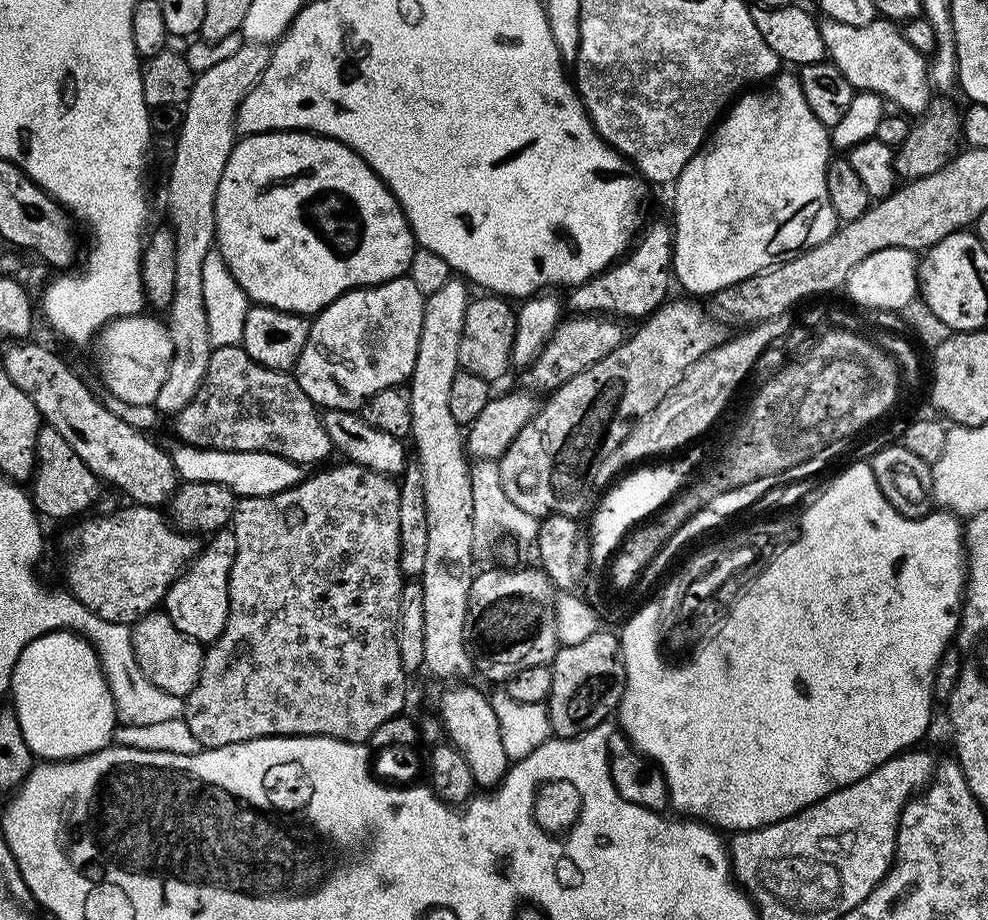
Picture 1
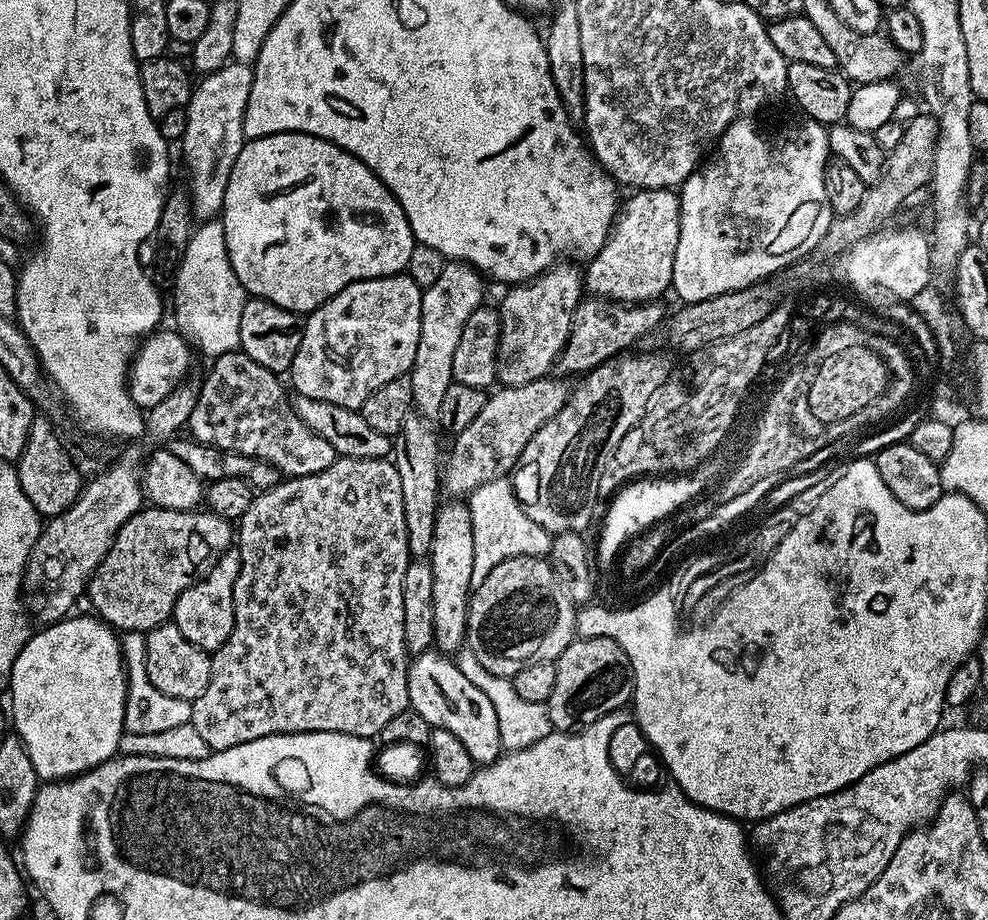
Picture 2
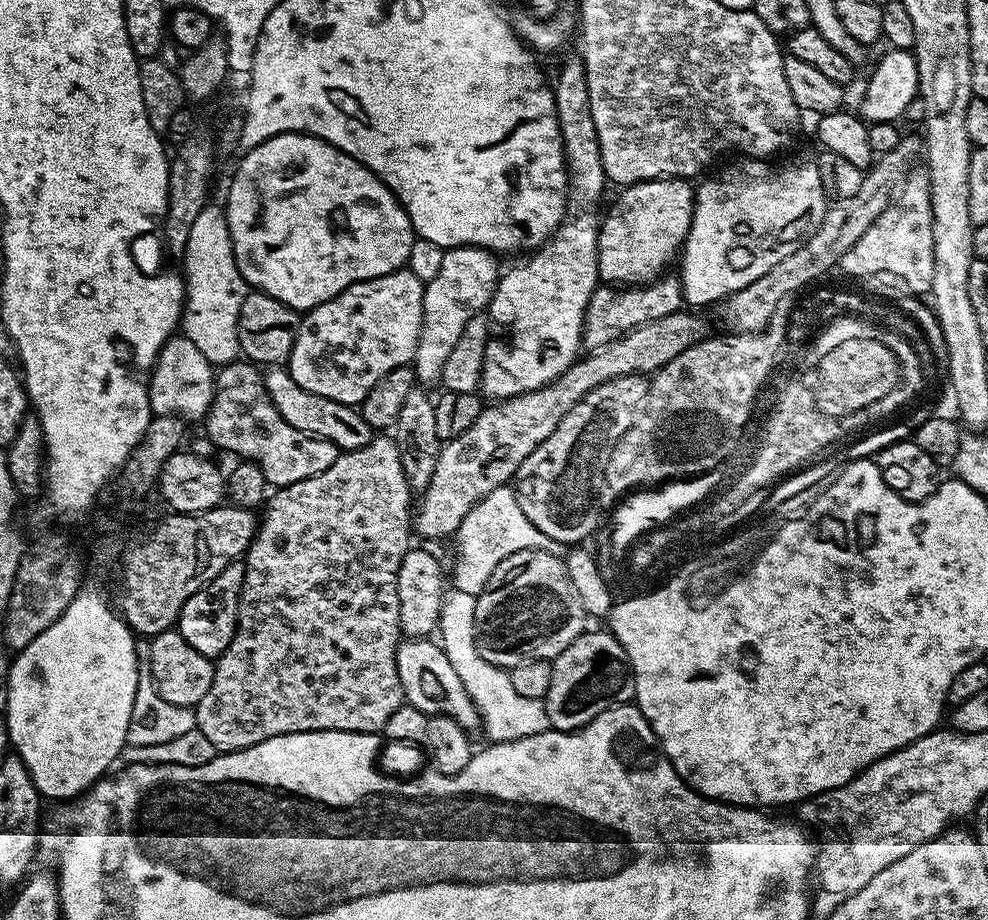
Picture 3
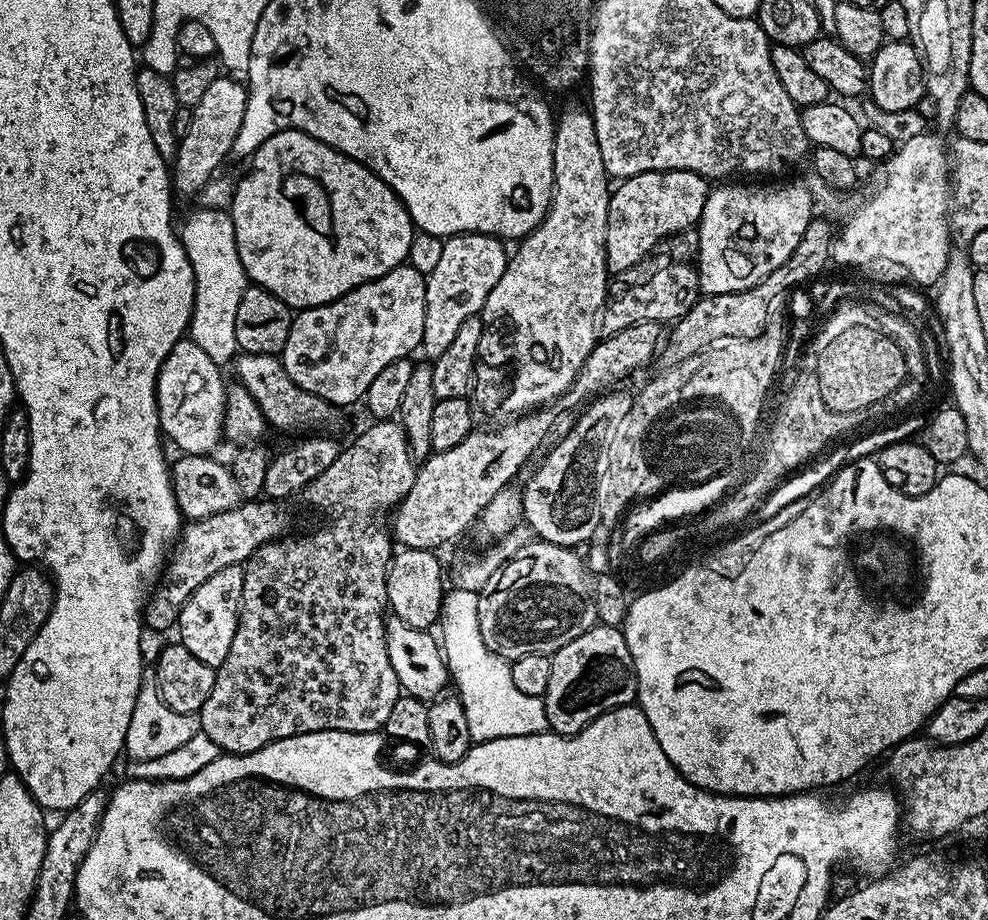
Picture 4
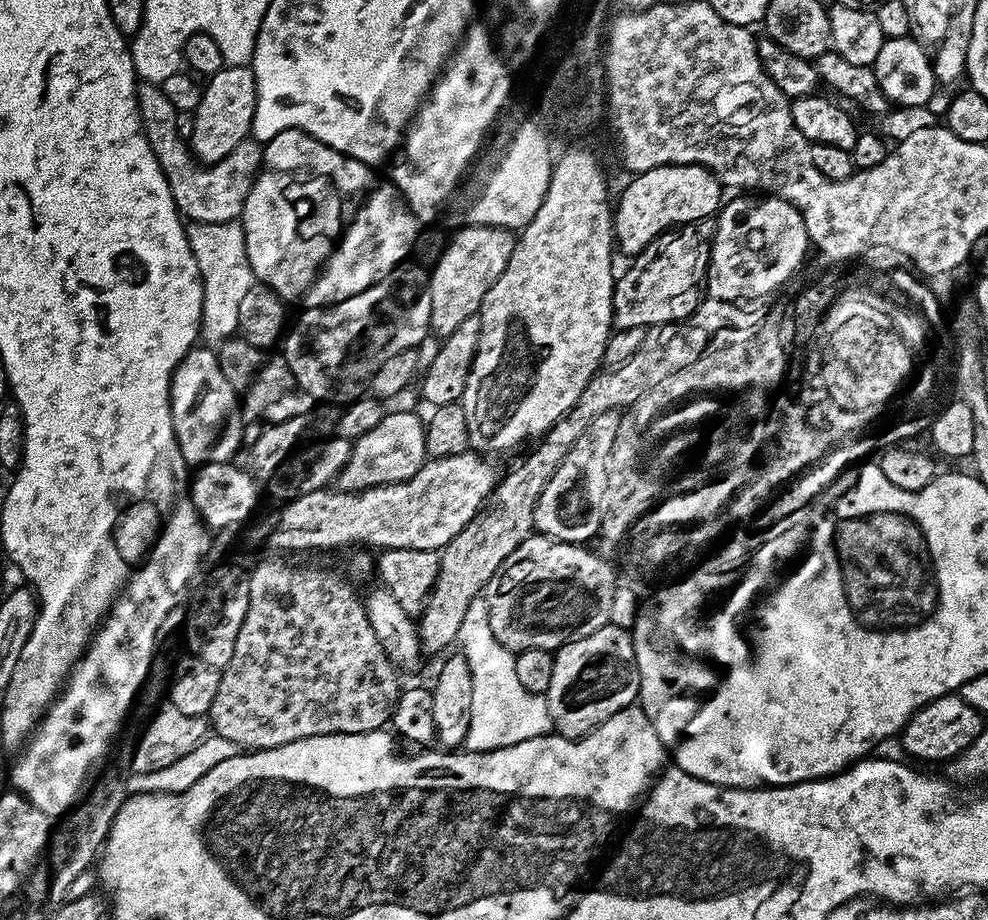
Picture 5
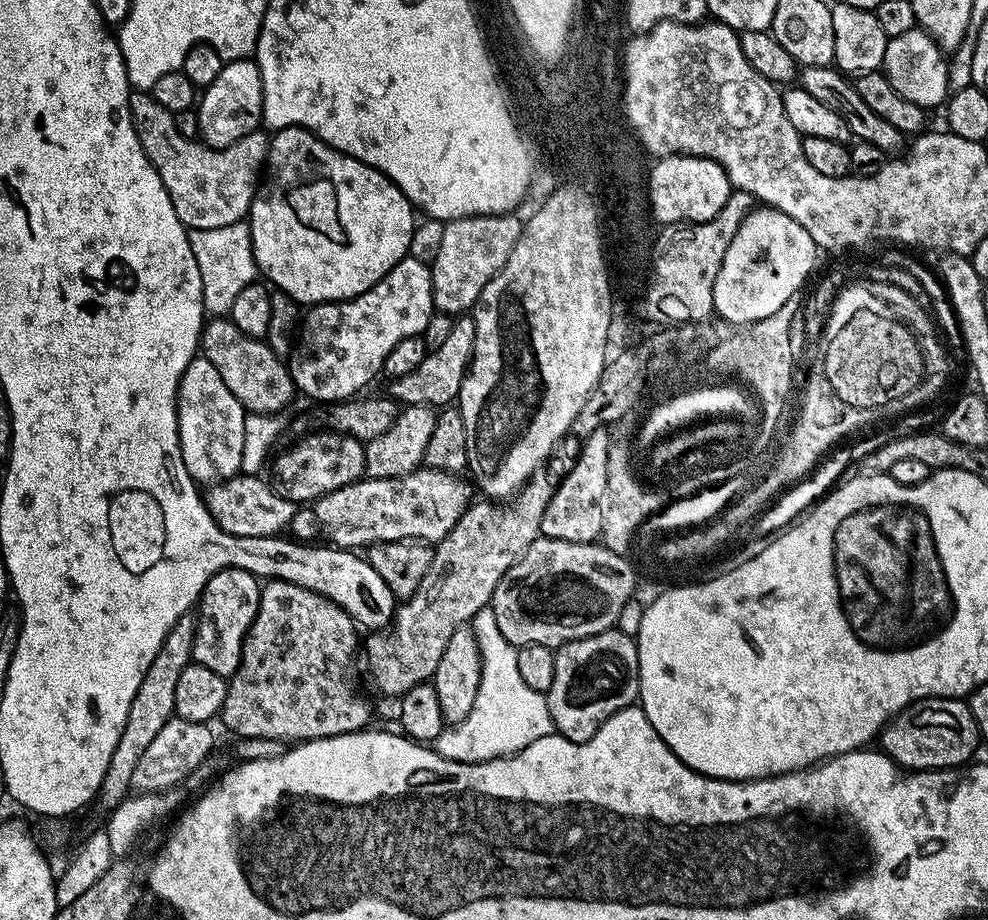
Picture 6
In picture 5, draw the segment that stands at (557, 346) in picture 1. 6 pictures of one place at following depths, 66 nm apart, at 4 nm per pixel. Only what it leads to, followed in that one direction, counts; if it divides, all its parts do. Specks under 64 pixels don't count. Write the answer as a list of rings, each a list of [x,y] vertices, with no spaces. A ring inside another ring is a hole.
[[[677,226],[667,232],[662,232],[649,242],[645,248],[642,249],[639,259],[635,261],[633,268],[628,268],[624,273],[617,275],[614,280],[614,287],[612,289],[612,323],[617,329],[621,328],[642,328],[651,330],[662,324],[675,324],[687,320],[688,316],[694,314],[697,307],[699,307],[702,300],[706,296],[706,285],[708,283],[708,260],[712,257],[712,246],[710,243],[709,233],[704,233],[700,226]]]

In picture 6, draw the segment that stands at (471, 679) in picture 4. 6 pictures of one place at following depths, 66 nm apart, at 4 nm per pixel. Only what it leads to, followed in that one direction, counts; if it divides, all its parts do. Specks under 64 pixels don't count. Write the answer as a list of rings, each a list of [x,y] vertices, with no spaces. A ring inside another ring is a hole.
[[[491,605],[484,607],[470,621],[479,644],[482,678],[474,707],[462,723],[449,727],[434,741],[434,750],[450,761],[477,764],[483,760],[515,755],[531,742],[551,735],[555,728],[547,697],[526,685],[518,671],[516,646],[506,642],[498,628]]]

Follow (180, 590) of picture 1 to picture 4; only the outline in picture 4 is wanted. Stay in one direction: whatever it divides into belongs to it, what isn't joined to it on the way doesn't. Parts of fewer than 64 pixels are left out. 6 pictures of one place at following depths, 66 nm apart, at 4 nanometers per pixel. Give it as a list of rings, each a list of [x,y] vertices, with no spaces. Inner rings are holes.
[[[242,564],[226,566],[226,570],[218,570],[218,574],[210,574],[210,578],[206,578],[206,582],[202,582],[202,586],[198,586],[198,590],[194,590],[194,594],[182,606],[178,621],[179,643],[184,644],[186,650],[190,650],[190,654],[194,654],[194,658],[206,662],[206,666],[217,669],[222,662],[226,662],[226,654],[230,654],[230,642],[234,642],[234,630],[238,626],[240,617],[243,581],[244,566]]]

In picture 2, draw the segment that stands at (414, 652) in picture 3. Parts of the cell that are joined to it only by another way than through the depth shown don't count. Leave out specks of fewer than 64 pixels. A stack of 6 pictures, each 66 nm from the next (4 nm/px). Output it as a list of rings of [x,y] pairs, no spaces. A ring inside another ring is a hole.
[[[439,650],[413,655],[408,665],[408,702],[411,711],[422,714],[433,728],[450,730],[454,738],[459,738],[477,766],[500,759],[502,747],[494,703],[462,674],[455,659]]]

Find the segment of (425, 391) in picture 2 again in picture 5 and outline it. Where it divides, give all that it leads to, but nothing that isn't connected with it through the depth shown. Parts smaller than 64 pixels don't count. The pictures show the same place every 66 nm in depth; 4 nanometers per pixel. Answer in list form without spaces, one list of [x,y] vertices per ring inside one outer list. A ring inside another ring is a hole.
[[[469,224],[457,227],[455,231],[448,236],[442,258],[431,265],[428,278],[430,332],[441,338],[454,334],[454,330],[458,330],[466,318],[479,313],[490,286],[494,286],[502,270],[506,270],[506,262],[510,262],[510,254],[516,245],[516,236],[510,228]]]

